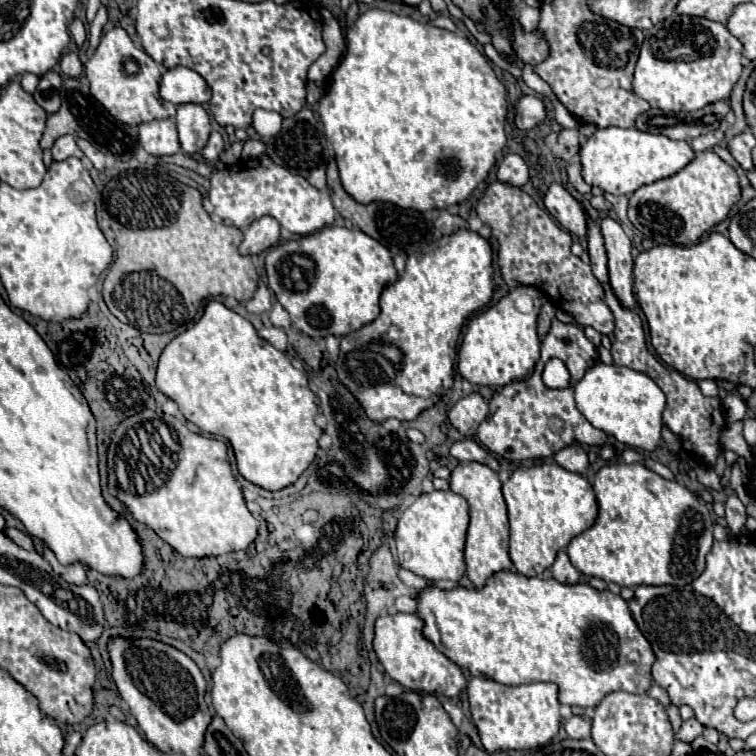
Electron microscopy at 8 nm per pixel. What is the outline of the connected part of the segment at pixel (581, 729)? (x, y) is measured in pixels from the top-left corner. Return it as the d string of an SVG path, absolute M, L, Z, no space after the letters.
M573 716L565 722L565 732L569 738L589 738L591 720L587 716Z

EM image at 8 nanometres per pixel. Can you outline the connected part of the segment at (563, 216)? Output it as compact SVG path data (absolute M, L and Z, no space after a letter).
M551 184L545 192L545 208L547 212L571 234L585 236L587 224L585 224L585 210L581 202L577 202L561 184Z

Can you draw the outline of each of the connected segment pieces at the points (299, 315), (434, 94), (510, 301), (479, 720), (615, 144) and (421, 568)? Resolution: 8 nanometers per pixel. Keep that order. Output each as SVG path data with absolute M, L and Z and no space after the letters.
M327 226L315 234L303 236L297 242L283 242L269 250L265 258L265 270L269 278L269 288L275 292L281 306L289 312L291 322L307 336L319 340L319 336L345 336L361 326L373 322L379 316L379 294L387 284L397 280L397 270L393 258L385 246L367 236L357 228Z
M377 8L361 14L345 30L345 42L347 42L347 50L331 76L331 86L327 94L319 100L319 108L317 108L325 134L331 140L331 146L335 150L335 160L339 166L339 176L341 176L341 184L345 192L361 204L383 200L383 202L397 204L399 208L411 208L419 212L435 210L435 208L449 208L453 204L461 204L463 200L467 200L467 196L477 188L477 184L487 178L491 166L495 164L495 154L505 146L505 140L507 140L505 138L507 90L495 76L489 60L467 38L461 38L449 30L441 30L429 24L415 22L409 16L399 16L395 12L377 10Z
M517 286L497 304L475 314L459 346L459 374L477 386L505 386L529 376L539 360L541 340L537 336L537 314L545 298L547 296L535 286Z
M471 678L467 682L467 694L471 704L471 720L487 752L537 748L547 744L559 730L561 704L553 682L533 682L511 688L489 678Z
M603 128L597 130L593 136L579 150L583 178L591 186L599 186L603 192L609 194L631 194L639 186L657 182L661 178L669 178L687 166L693 160L693 150L687 142L669 140L661 134L639 132L637 128Z
M433 490L421 494L403 510L395 528L395 548L399 564L427 580L459 580L465 574L463 546L469 524L469 508L463 496L451 490Z

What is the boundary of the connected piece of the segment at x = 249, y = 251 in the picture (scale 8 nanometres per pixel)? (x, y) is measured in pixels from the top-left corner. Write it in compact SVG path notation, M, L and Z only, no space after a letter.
M265 216L247 228L239 252L243 256L253 256L263 250L269 250L277 242L279 242L279 222L271 216Z

